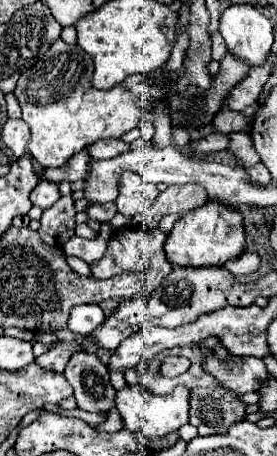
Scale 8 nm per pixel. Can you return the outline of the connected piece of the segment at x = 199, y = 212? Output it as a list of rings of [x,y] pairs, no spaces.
[[[208,201],[206,205],[188,211],[180,221],[174,223],[164,251],[166,259],[178,267],[222,267],[228,259],[236,259],[244,251],[244,241],[246,235],[242,227],[242,215],[232,207]]]

